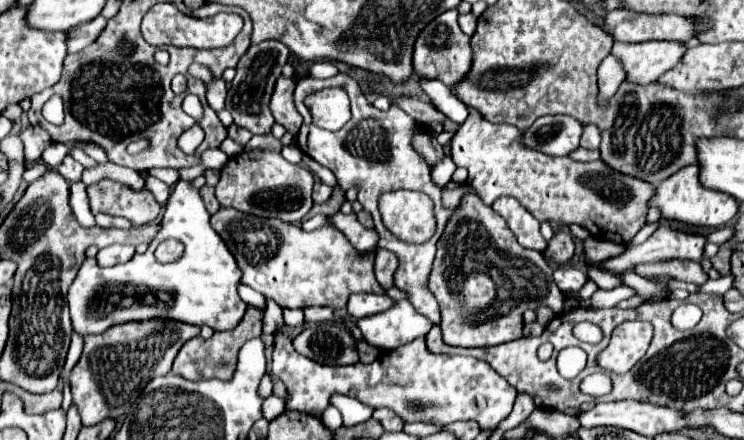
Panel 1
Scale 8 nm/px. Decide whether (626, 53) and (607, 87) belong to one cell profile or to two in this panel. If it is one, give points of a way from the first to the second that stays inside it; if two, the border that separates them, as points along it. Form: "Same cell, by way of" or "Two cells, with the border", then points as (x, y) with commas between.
Two cells, with the border (611, 53), (614, 56), (616, 56), (616, 58), (618, 58), (620, 62), (622, 62), (622, 68), (624, 68), (624, 72), (626, 72), (626, 79)

